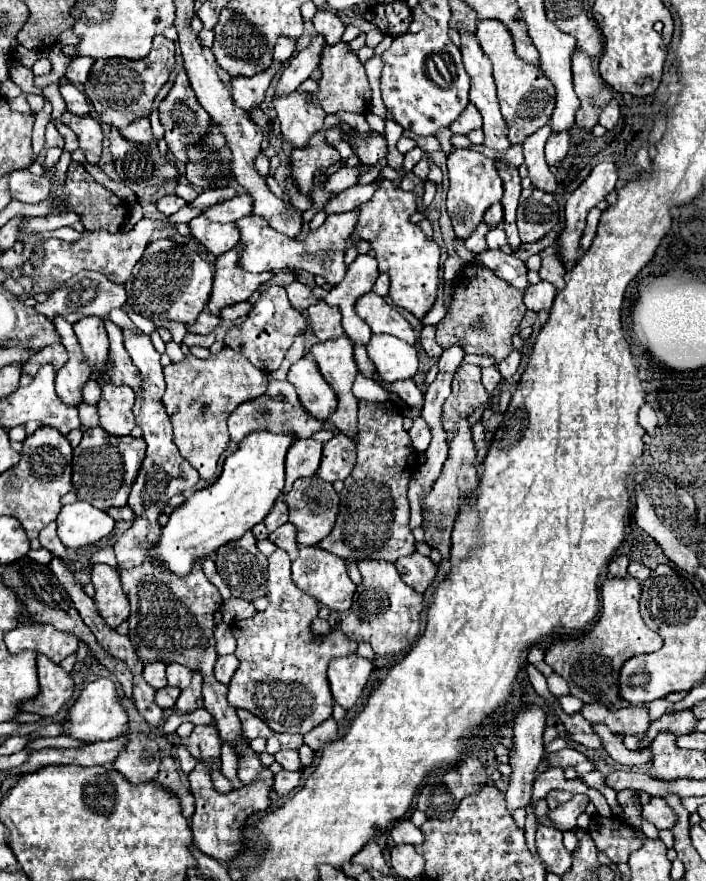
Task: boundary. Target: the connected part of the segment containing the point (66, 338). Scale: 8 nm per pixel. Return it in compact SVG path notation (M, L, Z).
M55 315L53 325L55 325L55 331L61 335L61 343L65 345L67 355L69 355L67 363L57 371L57 377L55 377L57 395L65 403L79 405L81 403L81 387L85 385L85 381L91 377L93 371L89 369L87 361L83 359L81 347L73 333L73 325L69 321L65 321L61 315Z

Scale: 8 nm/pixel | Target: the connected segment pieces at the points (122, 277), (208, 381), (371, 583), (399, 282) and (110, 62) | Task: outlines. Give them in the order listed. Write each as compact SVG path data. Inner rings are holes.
M183 207L181 211L177 211L175 215L169 215L165 219L141 219L131 231L123 233L107 233L107 231L93 231L93 233L87 233L81 241L75 241L75 243L67 243L67 241L61 241L61 239L47 239L47 243L43 243L43 259L39 259L39 263L33 263L31 265L35 267L35 275L33 275L33 291L31 295L35 295L37 291L43 291L47 293L47 287L49 287L49 279L55 281L55 287L59 287L61 283L65 283L69 277L77 275L79 271L83 269L89 269L89 271L103 271L111 281L115 283L125 283L131 275L131 269L135 267L135 263L141 259L145 247L149 245L149 241L159 233L163 231L165 227L175 227L177 223L189 223L193 217L201 215L203 209L191 209L191 207Z
M223 347L219 353L207 359L187 355L183 361L167 365L163 373L167 389L161 403L173 423L173 441L181 455L199 471L201 479L211 483L215 477L217 459L229 447L229 413L243 401L261 397L267 389L267 377L261 369L253 367L249 359L231 347Z
M365 559L357 565L363 581L357 585L351 609L329 615L331 629L345 633L357 643L371 643L375 655L379 657L403 653L407 647L411 649L419 637L419 613L423 609L423 595L399 579L401 575L397 573L395 563Z
M383 177L377 179L377 185L379 189L375 191L373 199L359 205L359 219L345 243L345 249L355 247L359 239L369 241L379 261L379 273L385 273L391 279L391 301L423 319L437 299L439 245L429 239L419 225L409 221L409 217L417 211L417 195L413 191L403 191L401 187L393 185L393 181Z
M157 35L153 39L151 53L143 59L137 59L137 61L133 59L97 59L85 83L85 93L91 99L103 123L123 129L135 119L147 117L151 113L151 103L157 91L167 83L173 69L175 69L175 45L163 35Z

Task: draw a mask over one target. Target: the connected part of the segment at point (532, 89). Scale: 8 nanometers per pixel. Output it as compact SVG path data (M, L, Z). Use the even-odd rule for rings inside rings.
M495 19L479 21L477 33L479 33L479 45L481 45L483 53L493 63L493 79L497 85L501 115L509 127L509 141L513 145L523 143L523 139L527 135L535 133L539 127L549 123L551 111L555 107L555 89L551 87L551 83L547 83L547 79L543 79L543 75L537 67L527 67L527 63L523 63L515 55L515 49L511 43L511 33L499 21L495 21Z

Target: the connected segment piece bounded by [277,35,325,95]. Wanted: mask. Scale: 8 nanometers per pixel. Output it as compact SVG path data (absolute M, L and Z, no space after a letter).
M315 35L311 43L303 51L299 51L297 57L291 59L289 67L281 73L281 81L277 85L277 91L281 95L295 91L313 73L313 69L319 67L319 57L323 47L325 47L323 35Z

